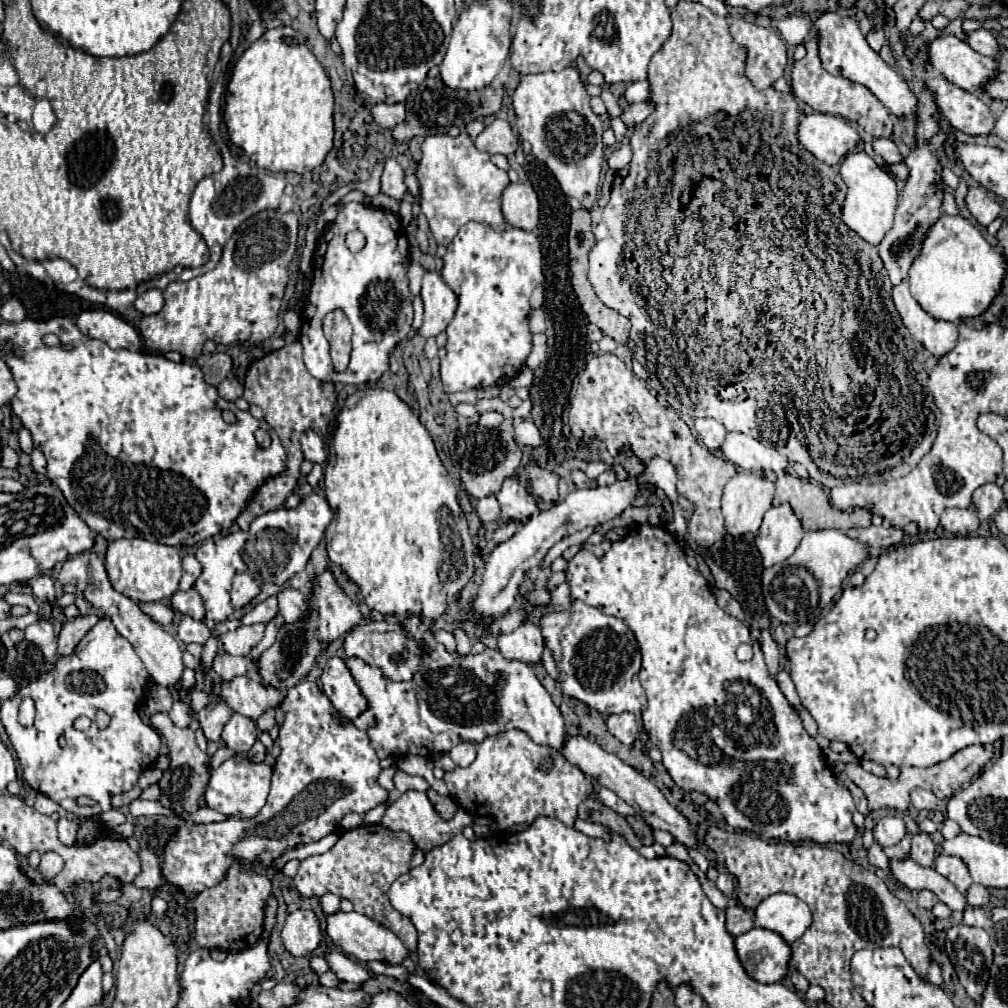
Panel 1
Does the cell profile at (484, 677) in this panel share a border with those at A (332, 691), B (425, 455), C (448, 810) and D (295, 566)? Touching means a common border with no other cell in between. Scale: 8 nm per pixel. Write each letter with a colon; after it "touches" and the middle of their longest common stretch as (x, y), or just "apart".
A: touches (358, 687)
B: touches (417, 615)
C: apart
D: apart

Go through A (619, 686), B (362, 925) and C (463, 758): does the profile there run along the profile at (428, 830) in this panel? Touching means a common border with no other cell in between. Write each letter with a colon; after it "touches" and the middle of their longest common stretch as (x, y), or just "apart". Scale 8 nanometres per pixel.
A: apart
B: apart
C: apart

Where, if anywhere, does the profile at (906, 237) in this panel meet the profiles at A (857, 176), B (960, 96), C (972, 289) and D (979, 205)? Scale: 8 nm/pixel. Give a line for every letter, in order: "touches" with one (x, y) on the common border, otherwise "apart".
A: touches (891, 223)
B: touches (945, 120)
C: touches (921, 243)
D: apart

